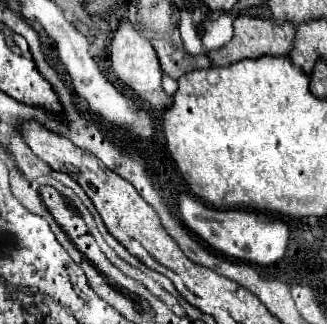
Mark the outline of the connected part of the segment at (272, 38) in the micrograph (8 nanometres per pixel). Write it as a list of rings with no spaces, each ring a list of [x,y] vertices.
[[[238,16],[234,20],[234,38],[220,50],[208,52],[210,60],[214,66],[230,66],[232,62],[238,62],[242,58],[258,58],[264,54],[270,56],[288,56],[292,42],[294,42],[296,26],[292,22],[276,24],[272,20],[262,20],[262,18],[250,18],[250,16]]]

